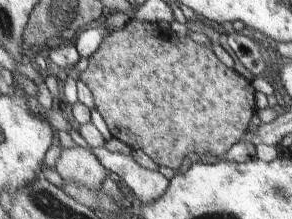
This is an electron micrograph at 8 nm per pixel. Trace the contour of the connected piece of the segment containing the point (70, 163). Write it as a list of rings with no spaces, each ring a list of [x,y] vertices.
[[[90,147],[63,149],[55,166],[63,180],[78,182],[90,188],[100,189],[104,177],[111,176]]]

